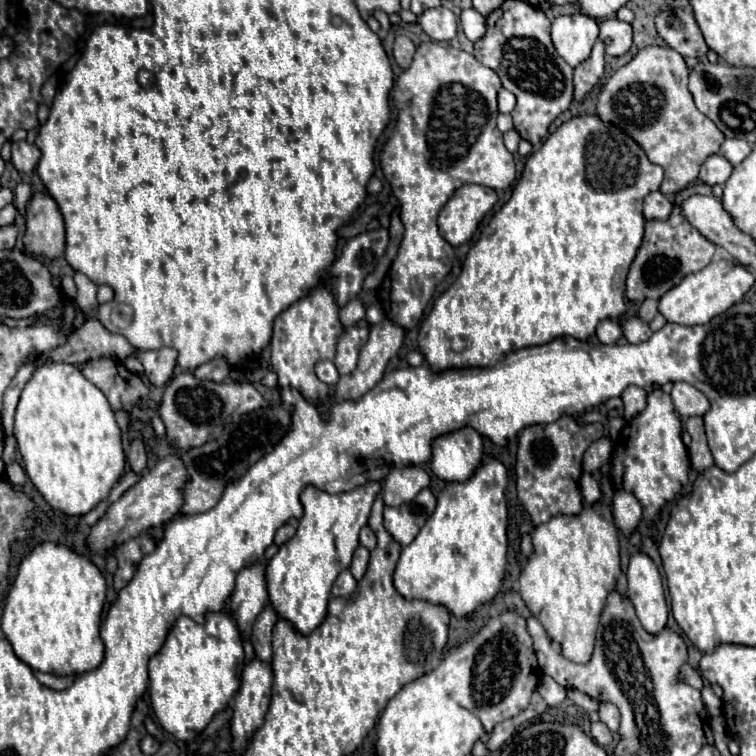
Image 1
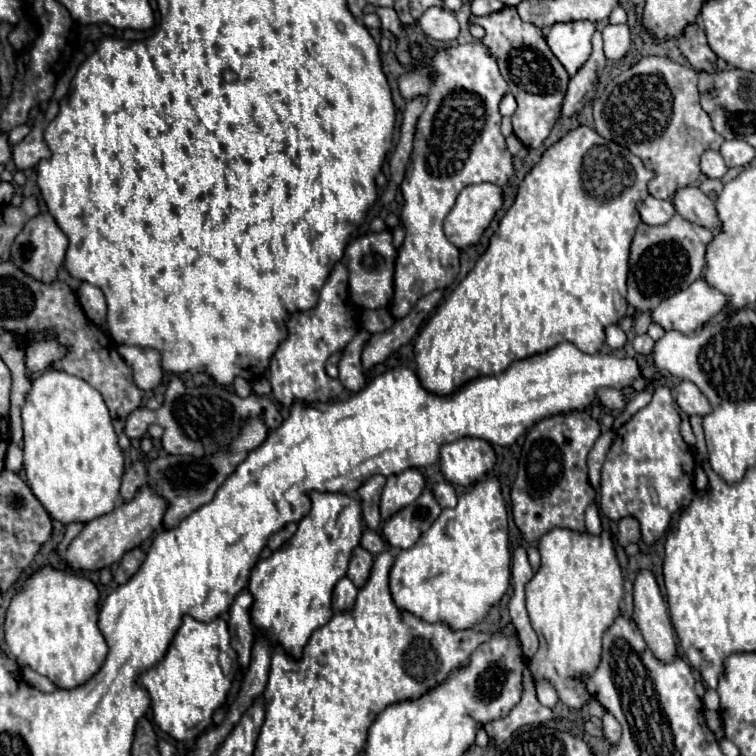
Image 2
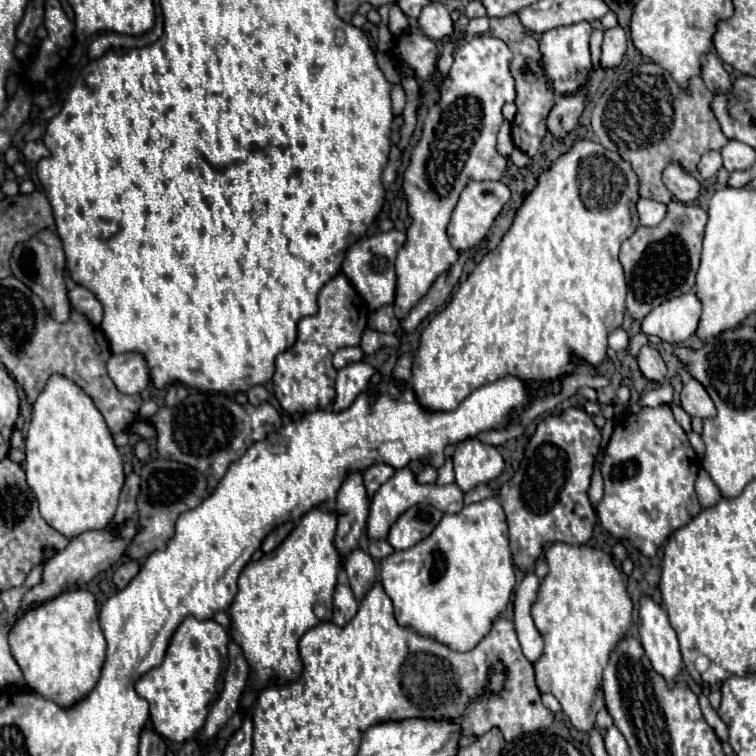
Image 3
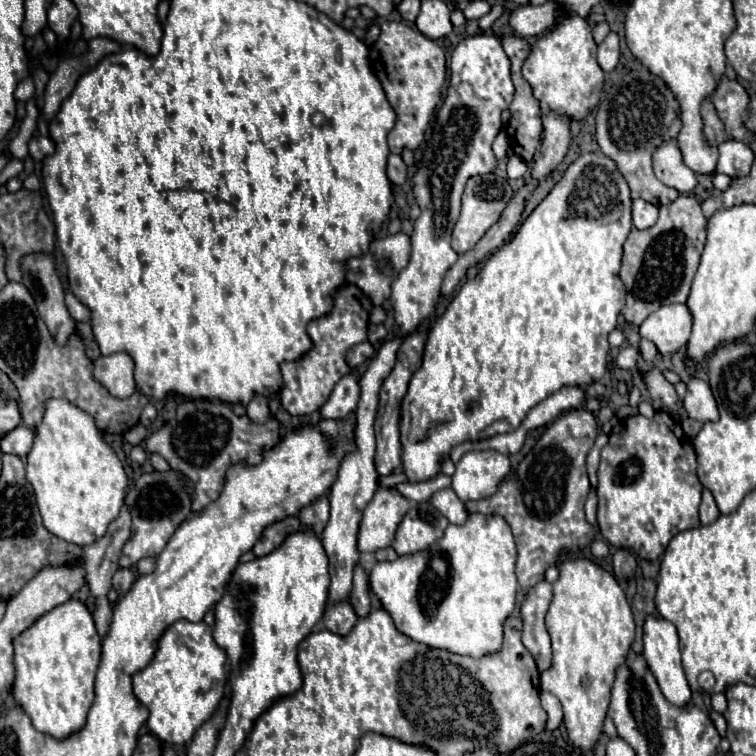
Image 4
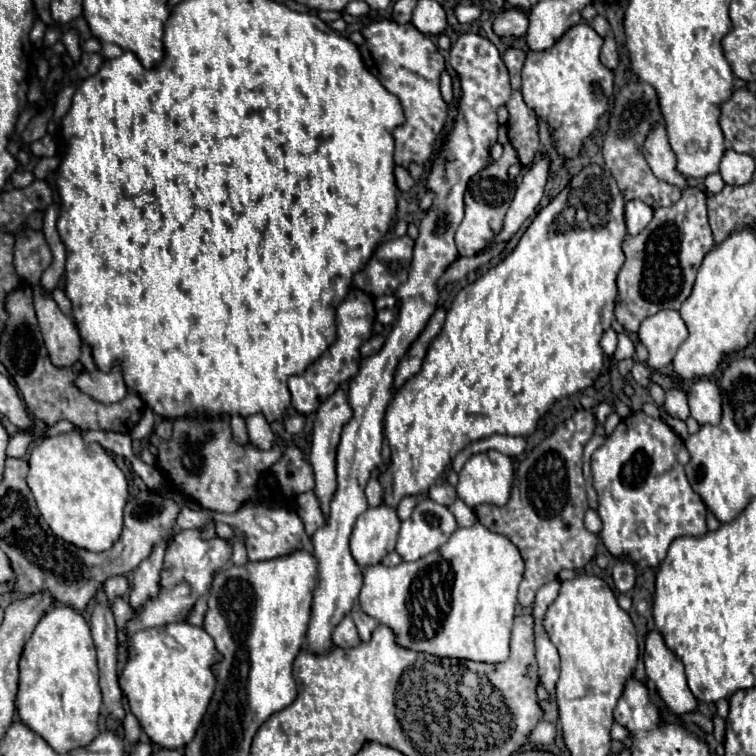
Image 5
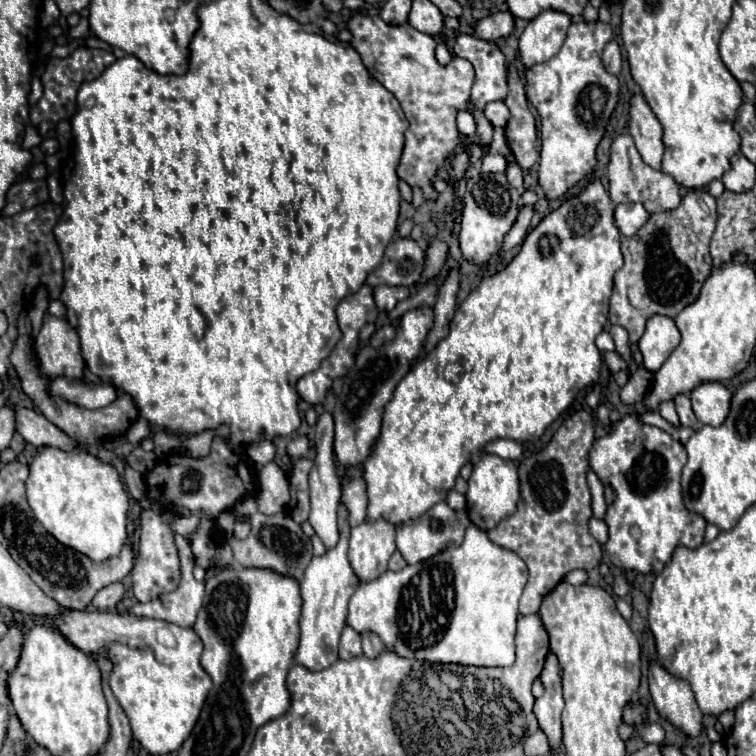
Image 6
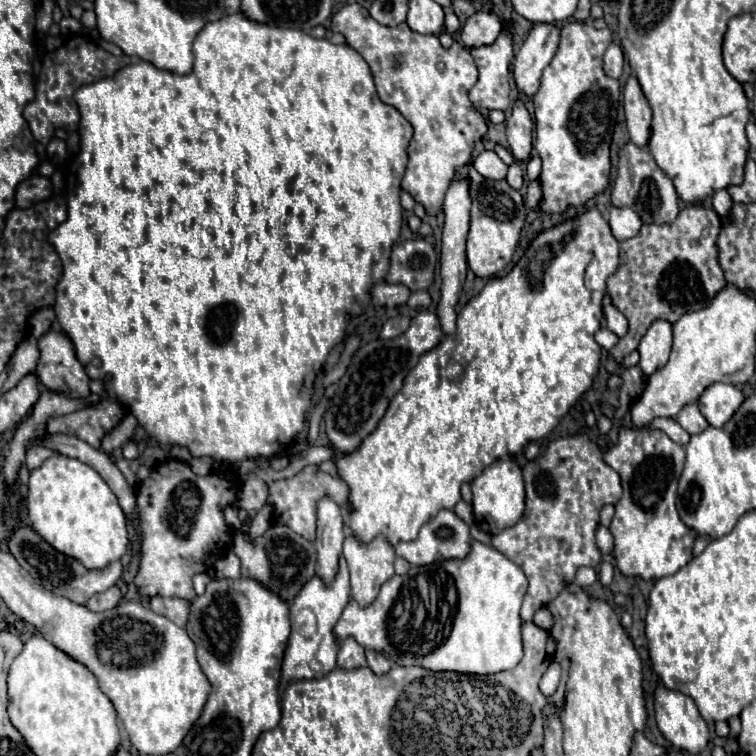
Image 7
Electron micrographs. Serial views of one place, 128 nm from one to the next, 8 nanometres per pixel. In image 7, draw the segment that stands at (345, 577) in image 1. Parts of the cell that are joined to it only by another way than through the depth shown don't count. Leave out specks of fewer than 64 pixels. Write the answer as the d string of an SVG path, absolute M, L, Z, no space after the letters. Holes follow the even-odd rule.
M352 638L342 640L340 648L338 648L338 668L356 670L356 668L364 668L364 666L368 666L364 648L360 648L360 644L356 644L356 640L352 640Z

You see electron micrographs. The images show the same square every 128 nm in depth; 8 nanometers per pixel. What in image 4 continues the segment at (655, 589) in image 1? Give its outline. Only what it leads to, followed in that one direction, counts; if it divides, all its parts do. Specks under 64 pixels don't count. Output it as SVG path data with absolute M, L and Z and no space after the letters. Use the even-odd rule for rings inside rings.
M648 616L644 622L644 658L648 662L650 672L658 680L658 686L666 700L674 706L686 706L690 702L690 686L682 670L682 658L680 658L680 646L678 646L678 634L672 622L662 620L658 616Z

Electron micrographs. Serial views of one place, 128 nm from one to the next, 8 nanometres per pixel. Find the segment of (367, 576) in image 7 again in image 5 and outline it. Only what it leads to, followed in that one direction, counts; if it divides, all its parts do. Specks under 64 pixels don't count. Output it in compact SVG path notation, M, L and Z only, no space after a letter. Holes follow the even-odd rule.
M382 504L360 514L350 536L350 552L356 564L360 568L380 564L382 558L394 550L398 530L400 520L394 508Z

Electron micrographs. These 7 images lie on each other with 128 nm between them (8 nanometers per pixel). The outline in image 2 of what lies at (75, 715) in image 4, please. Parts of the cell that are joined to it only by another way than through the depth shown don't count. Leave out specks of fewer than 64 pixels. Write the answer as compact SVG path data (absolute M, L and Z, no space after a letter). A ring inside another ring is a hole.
M50 566L38 570L22 590L12 598L6 612L6 646L20 666L30 666L34 672L46 676L56 684L56 688L78 688L88 682L104 664L108 646L98 630L98 590L96 586L78 574L60 572Z

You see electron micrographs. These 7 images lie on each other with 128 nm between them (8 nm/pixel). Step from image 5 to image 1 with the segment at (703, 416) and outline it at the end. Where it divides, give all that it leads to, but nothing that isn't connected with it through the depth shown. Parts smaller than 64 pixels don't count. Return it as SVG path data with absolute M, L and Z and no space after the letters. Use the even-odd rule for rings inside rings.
M676 382L672 388L672 400L674 400L674 408L678 410L678 414L682 418L690 418L690 416L704 416L710 408L708 398L696 390L694 386L686 384L686 382Z

